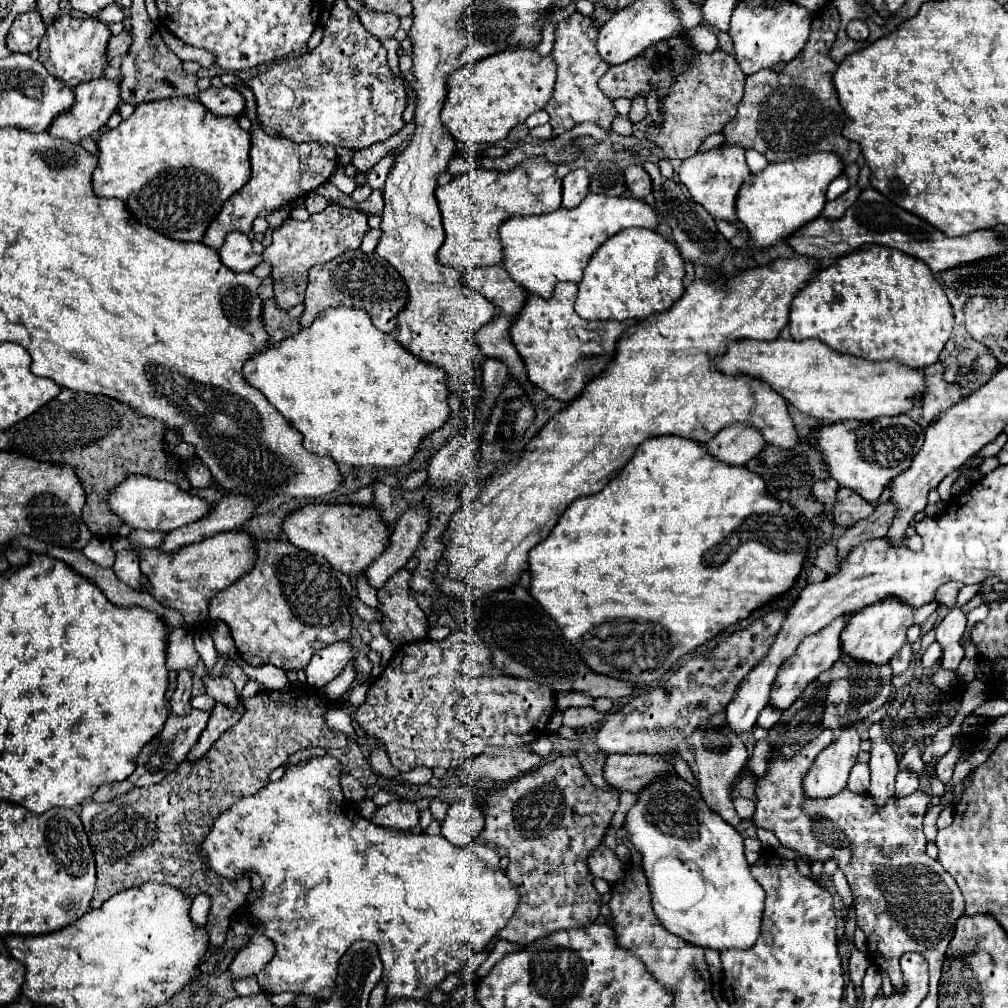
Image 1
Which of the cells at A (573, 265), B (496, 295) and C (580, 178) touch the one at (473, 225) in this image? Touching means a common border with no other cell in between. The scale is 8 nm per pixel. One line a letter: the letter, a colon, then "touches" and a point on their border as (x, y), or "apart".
A: touches (518, 215)
B: touches (480, 266)
C: touches (561, 191)

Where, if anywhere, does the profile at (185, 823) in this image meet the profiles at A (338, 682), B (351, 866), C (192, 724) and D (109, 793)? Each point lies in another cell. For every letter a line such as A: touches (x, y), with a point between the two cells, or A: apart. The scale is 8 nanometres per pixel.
A: touches (326, 696)
B: touches (210, 830)
C: touches (162, 778)
D: touches (111, 799)

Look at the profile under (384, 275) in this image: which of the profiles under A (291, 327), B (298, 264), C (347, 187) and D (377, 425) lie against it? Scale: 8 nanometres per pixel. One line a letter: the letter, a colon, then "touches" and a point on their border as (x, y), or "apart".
A: touches (301, 315)
B: touches (323, 263)
C: apart
D: touches (351, 307)

